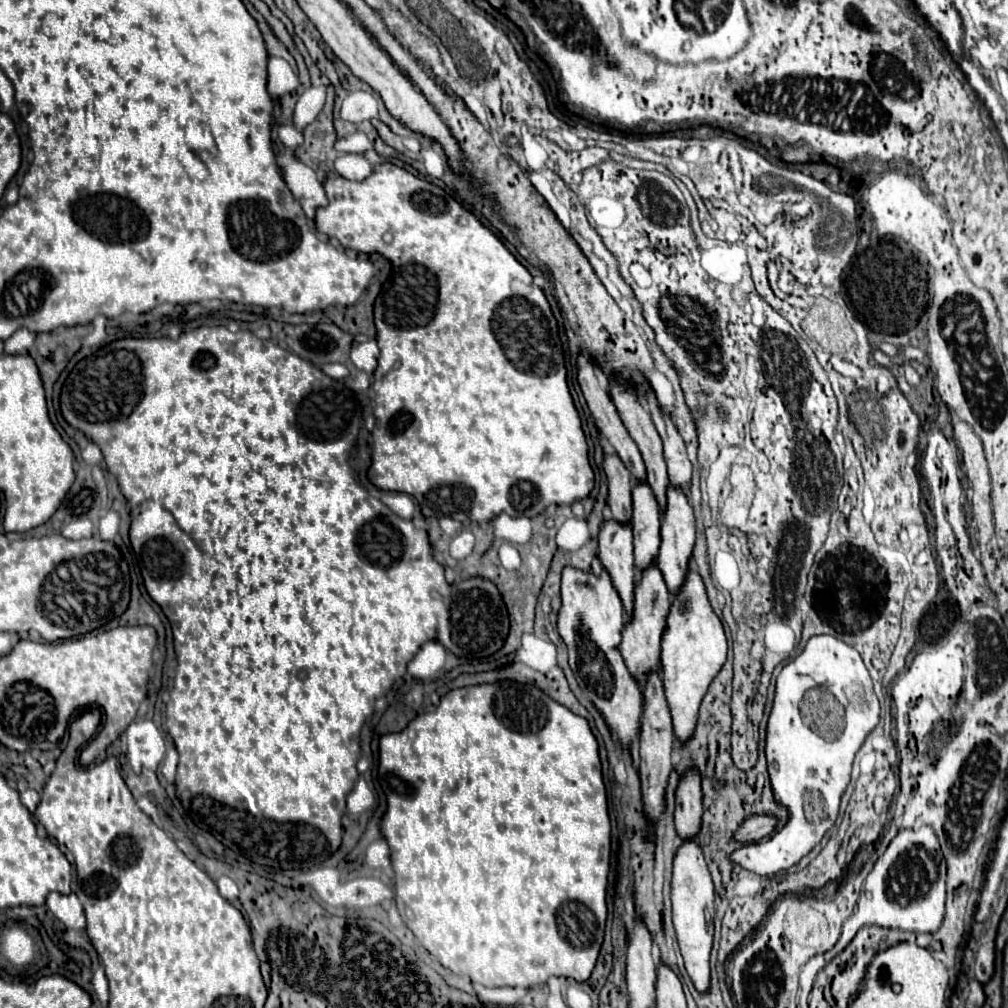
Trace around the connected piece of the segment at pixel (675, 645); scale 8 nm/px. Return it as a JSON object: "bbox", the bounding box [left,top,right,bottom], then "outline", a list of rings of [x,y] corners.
{"bbox":[662,566,728,742],"outline":[[[690,566],[682,592],[676,598],[672,598],[668,626],[662,638],[664,694],[672,716],[674,738],[678,742],[686,742],[694,736],[700,702],[712,678],[720,672],[722,664],[726,662],[726,650],[728,650],[728,644],[726,644],[722,622],[710,606],[702,578],[694,570],[694,566]]]}

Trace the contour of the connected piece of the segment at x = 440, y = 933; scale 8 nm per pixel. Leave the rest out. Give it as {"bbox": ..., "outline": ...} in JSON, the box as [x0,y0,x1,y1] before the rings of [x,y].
{"bbox":[378,680,610,988],"outline":[[[504,680],[500,684],[480,684],[480,686],[466,686],[466,688],[456,688],[450,690],[440,704],[436,706],[434,712],[426,712],[422,716],[416,716],[402,732],[398,734],[386,734],[386,740],[380,740],[380,766],[378,766],[378,776],[382,782],[382,790],[388,798],[388,810],[382,818],[382,834],[392,850],[392,866],[394,866],[394,888],[396,888],[396,906],[400,910],[402,920],[406,922],[406,926],[414,932],[414,936],[418,938],[418,942],[432,954],[438,958],[438,962],[452,970],[458,976],[468,976],[472,982],[478,982],[482,986],[488,988],[500,988],[500,986],[520,986],[520,988],[530,988],[536,984],[544,984],[550,976],[564,976],[564,978],[574,978],[578,982],[584,982],[590,978],[594,966],[596,966],[596,958],[604,940],[604,926],[606,926],[606,884],[608,884],[608,870],[610,870],[610,818],[608,818],[608,798],[606,798],[606,788],[604,788],[604,780],[602,780],[602,766],[600,766],[600,756],[598,756],[598,742],[596,736],[592,734],[588,722],[582,716],[576,716],[574,712],[570,712],[566,706],[554,702],[550,696],[546,696],[540,688],[536,686],[528,686],[528,684],[520,684],[520,682],[510,682]]]}

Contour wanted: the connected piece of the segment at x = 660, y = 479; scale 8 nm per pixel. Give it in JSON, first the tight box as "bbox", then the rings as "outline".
{"bbox":[610,382,668,514],"outline":[[[616,382],[610,386],[610,392],[612,392],[612,400],[620,412],[620,418],[624,422],[624,426],[628,428],[630,436],[634,438],[634,442],[638,444],[640,452],[642,452],[642,458],[644,458],[644,464],[646,464],[646,470],[648,470],[648,484],[656,496],[656,502],[660,506],[660,512],[664,514],[666,510],[666,490],[668,490],[668,470],[666,470],[666,460],[664,460],[664,450],[662,450],[662,440],[654,428],[654,422],[650,418],[650,412],[644,410],[644,406],[640,404],[638,396],[636,394],[630,394],[622,382]]]}

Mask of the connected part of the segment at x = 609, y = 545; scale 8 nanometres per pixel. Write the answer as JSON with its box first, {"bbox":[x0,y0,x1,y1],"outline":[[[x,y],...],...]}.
{"bbox":[598,520,636,618],"outline":[[[614,520],[604,522],[600,528],[598,544],[600,544],[598,554],[600,562],[604,570],[610,574],[614,590],[618,590],[626,618],[630,618],[630,610],[634,610],[634,586],[636,586],[632,530],[630,526],[620,526]]]}

